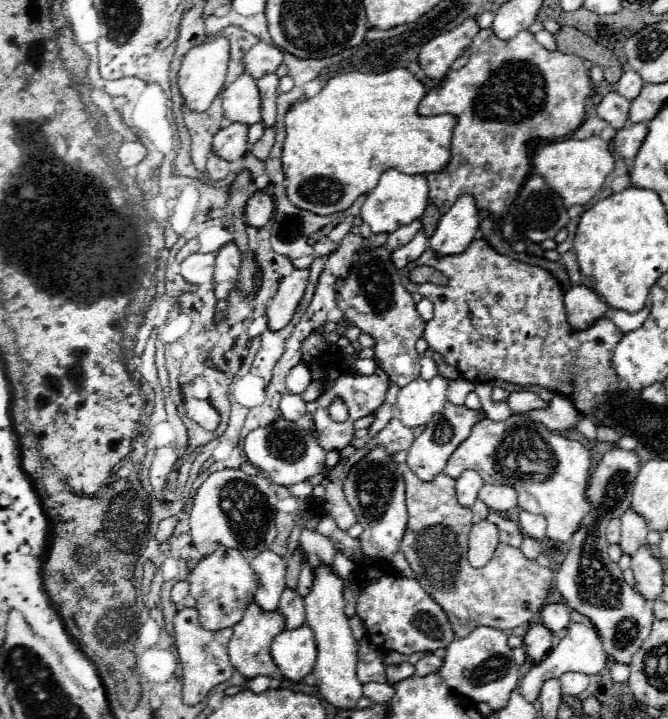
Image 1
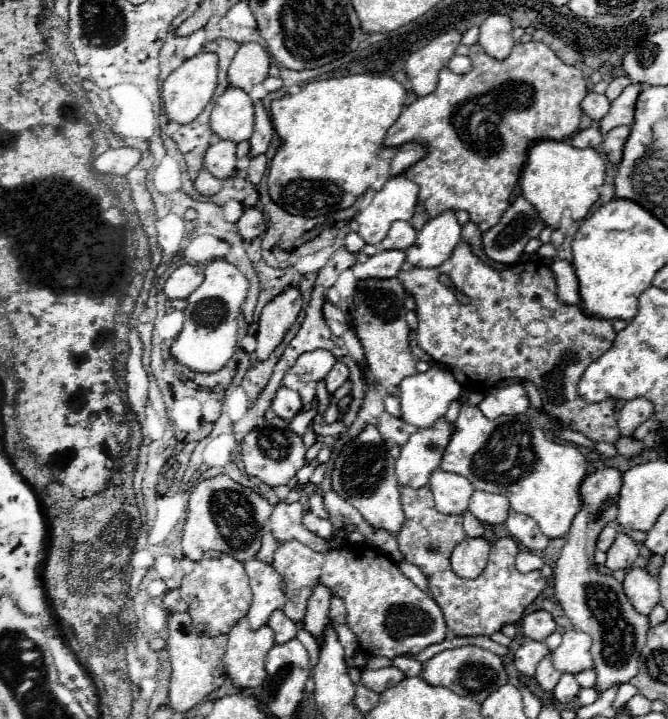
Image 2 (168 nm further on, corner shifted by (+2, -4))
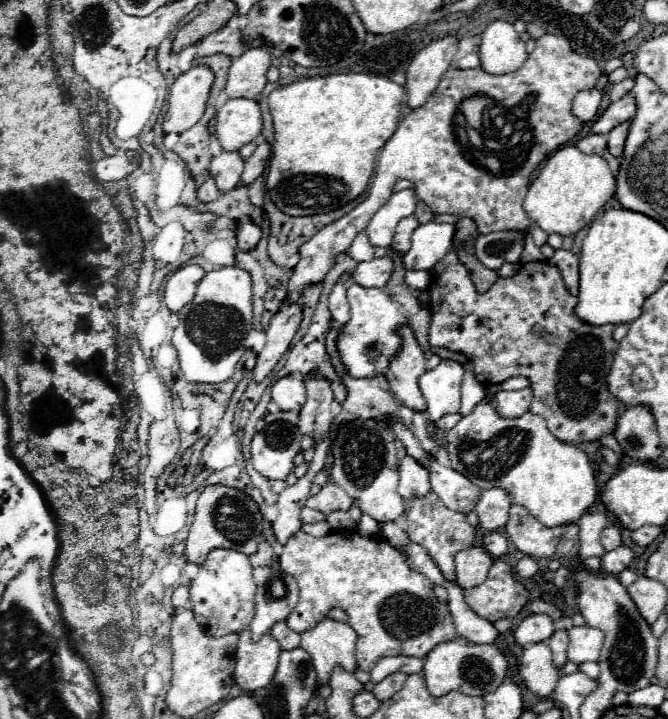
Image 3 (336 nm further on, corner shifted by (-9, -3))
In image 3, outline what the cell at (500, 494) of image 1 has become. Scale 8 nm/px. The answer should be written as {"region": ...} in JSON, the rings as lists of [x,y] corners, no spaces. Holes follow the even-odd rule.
{"region":[[[485,489],[477,501],[477,515],[479,515],[479,525],[489,531],[497,531],[505,527],[509,521],[509,509],[511,509],[511,497],[507,495],[505,489]]]}

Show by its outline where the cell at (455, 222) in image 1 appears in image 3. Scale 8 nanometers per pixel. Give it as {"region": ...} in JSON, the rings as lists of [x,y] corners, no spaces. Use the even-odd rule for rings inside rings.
{"region":[[[431,221],[419,225],[411,237],[411,249],[403,257],[405,269],[429,271],[451,251],[453,237],[455,237],[455,225],[451,223]]]}

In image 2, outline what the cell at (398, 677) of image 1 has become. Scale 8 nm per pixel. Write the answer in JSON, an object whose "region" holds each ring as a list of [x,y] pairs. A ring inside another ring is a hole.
{"region":[[[388,666],[388,668],[380,668],[380,670],[364,670],[360,682],[364,686],[368,686],[372,692],[380,694],[380,692],[396,686],[402,678],[404,678],[404,674],[398,668]]]}

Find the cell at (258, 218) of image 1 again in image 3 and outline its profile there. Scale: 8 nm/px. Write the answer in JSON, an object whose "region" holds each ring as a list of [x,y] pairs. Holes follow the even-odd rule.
{"region":[[[245,221],[245,223],[239,223],[237,227],[237,241],[239,241],[239,249],[241,251],[251,251],[259,239],[261,239],[263,231],[259,225],[255,225],[253,221]]]}

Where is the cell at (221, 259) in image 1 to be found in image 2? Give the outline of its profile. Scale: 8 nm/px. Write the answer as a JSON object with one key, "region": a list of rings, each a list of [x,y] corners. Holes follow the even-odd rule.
{"region":[[[212,260],[204,268],[204,282],[186,298],[184,326],[174,338],[172,358],[196,374],[218,372],[236,350],[238,316],[248,292],[246,276],[226,260]]]}

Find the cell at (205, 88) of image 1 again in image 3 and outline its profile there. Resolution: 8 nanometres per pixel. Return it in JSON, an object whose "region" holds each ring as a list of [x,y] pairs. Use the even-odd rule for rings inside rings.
{"region":[[[193,65],[189,71],[185,71],[173,85],[169,91],[169,107],[165,113],[165,121],[163,121],[163,131],[165,133],[183,133],[187,129],[191,129],[205,113],[205,105],[211,93],[215,81],[215,73],[207,67],[207,65]]]}

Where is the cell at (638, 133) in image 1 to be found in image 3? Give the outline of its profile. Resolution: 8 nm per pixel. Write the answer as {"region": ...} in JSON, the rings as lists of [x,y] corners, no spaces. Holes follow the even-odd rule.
{"region":[[[625,121],[621,125],[617,125],[609,135],[607,135],[607,149],[611,155],[615,157],[621,157],[623,155],[623,149],[625,149],[625,141],[627,141],[627,135],[629,135],[629,127],[631,123]]]}

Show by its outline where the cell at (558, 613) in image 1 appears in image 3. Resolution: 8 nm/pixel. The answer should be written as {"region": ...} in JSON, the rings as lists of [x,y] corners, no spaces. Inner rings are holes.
{"region":[[[529,615],[515,629],[515,641],[519,645],[547,641],[555,633],[553,619],[549,615]]]}

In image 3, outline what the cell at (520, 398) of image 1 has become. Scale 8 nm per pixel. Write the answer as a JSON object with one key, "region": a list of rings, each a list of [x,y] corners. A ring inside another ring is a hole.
{"region":[[[521,389],[521,391],[497,391],[493,397],[487,397],[495,403],[495,409],[501,417],[521,417],[529,411],[533,391]]]}

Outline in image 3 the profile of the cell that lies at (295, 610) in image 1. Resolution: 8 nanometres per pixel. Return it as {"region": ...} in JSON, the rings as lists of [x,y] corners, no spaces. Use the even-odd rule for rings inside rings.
{"region":[[[285,621],[275,623],[275,625],[271,627],[271,635],[279,641],[281,649],[295,649],[295,647],[299,647],[299,643],[301,643],[301,635],[295,633],[295,631],[291,631]]]}

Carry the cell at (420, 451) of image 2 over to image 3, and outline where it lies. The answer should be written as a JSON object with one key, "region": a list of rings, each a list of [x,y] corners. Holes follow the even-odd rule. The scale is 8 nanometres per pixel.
{"region":[[[405,455],[401,459],[399,465],[399,495],[409,501],[413,497],[421,497],[425,493],[431,491],[431,483],[429,483],[429,469],[425,465],[421,465],[417,459],[413,459],[411,455]]]}

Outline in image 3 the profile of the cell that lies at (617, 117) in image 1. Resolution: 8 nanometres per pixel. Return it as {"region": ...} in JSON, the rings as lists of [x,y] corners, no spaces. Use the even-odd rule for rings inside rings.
{"region":[[[597,89],[577,93],[577,97],[573,101],[573,113],[583,121],[591,121],[599,111],[601,101],[603,101],[603,93]]]}

